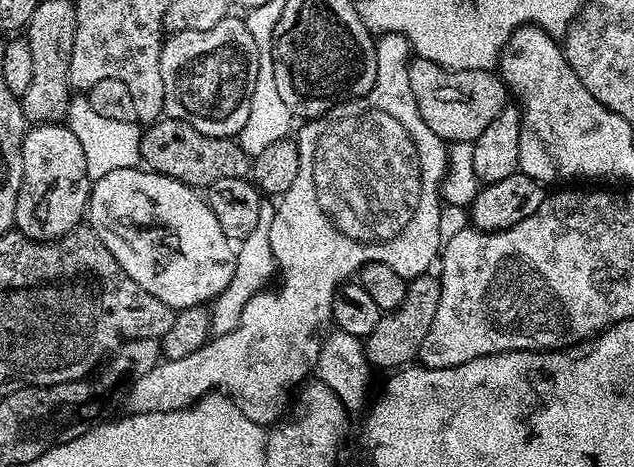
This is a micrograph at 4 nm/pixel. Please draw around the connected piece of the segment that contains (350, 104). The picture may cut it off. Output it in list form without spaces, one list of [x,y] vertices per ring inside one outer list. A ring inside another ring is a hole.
[[[382,35],[376,40],[376,45],[377,76],[368,93],[339,103],[325,115],[302,122],[296,128],[299,174],[291,189],[280,196],[278,203],[281,204],[273,220],[267,223],[281,288],[278,291],[266,289],[253,295],[235,329],[213,337],[217,339],[210,338],[187,357],[162,358],[155,369],[132,380],[123,395],[126,412],[146,415],[184,411],[205,395],[221,392],[228,395],[243,414],[251,417],[251,421],[268,428],[286,414],[295,392],[316,368],[323,332],[333,317],[333,298],[342,283],[350,282],[365,263],[391,265],[399,277],[408,281],[426,274],[432,268],[429,266],[438,262],[443,246],[441,181],[449,166],[447,144],[431,133],[427,121],[423,121],[419,113],[419,105],[415,105],[409,80],[409,42],[401,35]]]

